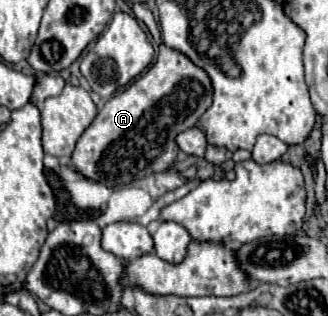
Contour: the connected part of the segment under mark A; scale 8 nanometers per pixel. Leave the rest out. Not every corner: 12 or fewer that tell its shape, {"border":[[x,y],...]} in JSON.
{"border":[[161,44],[71,156],[121,186],[175,162],[211,106],[209,74]]}

